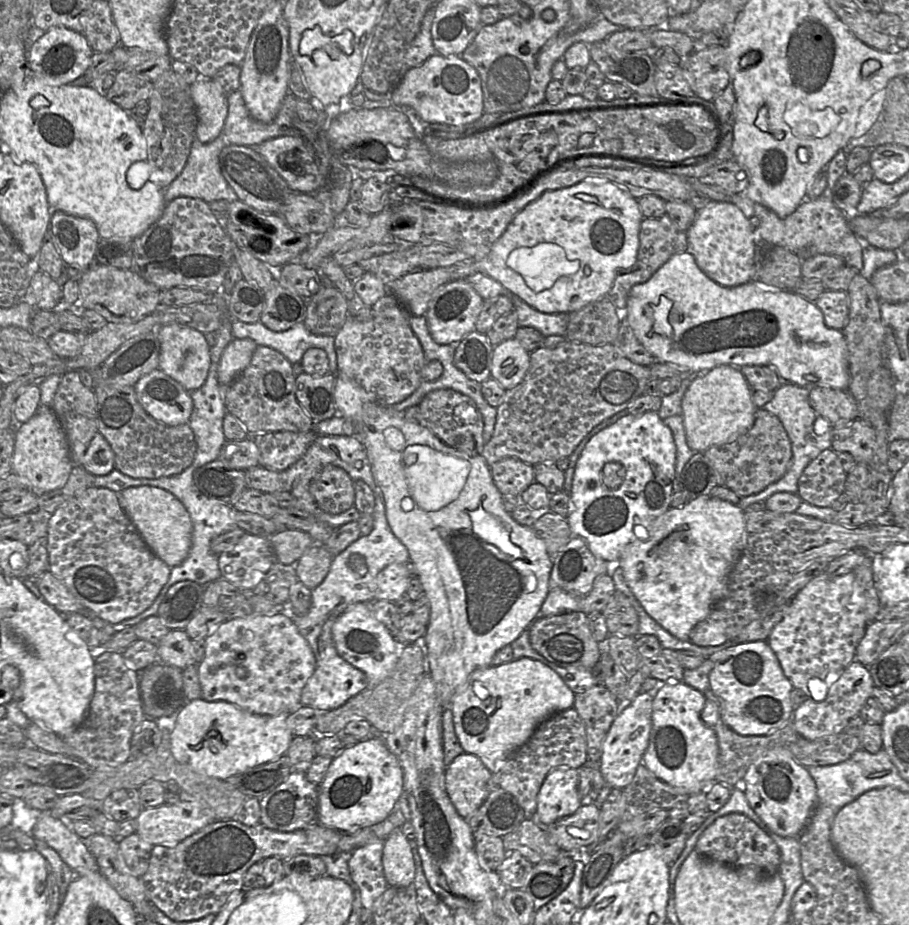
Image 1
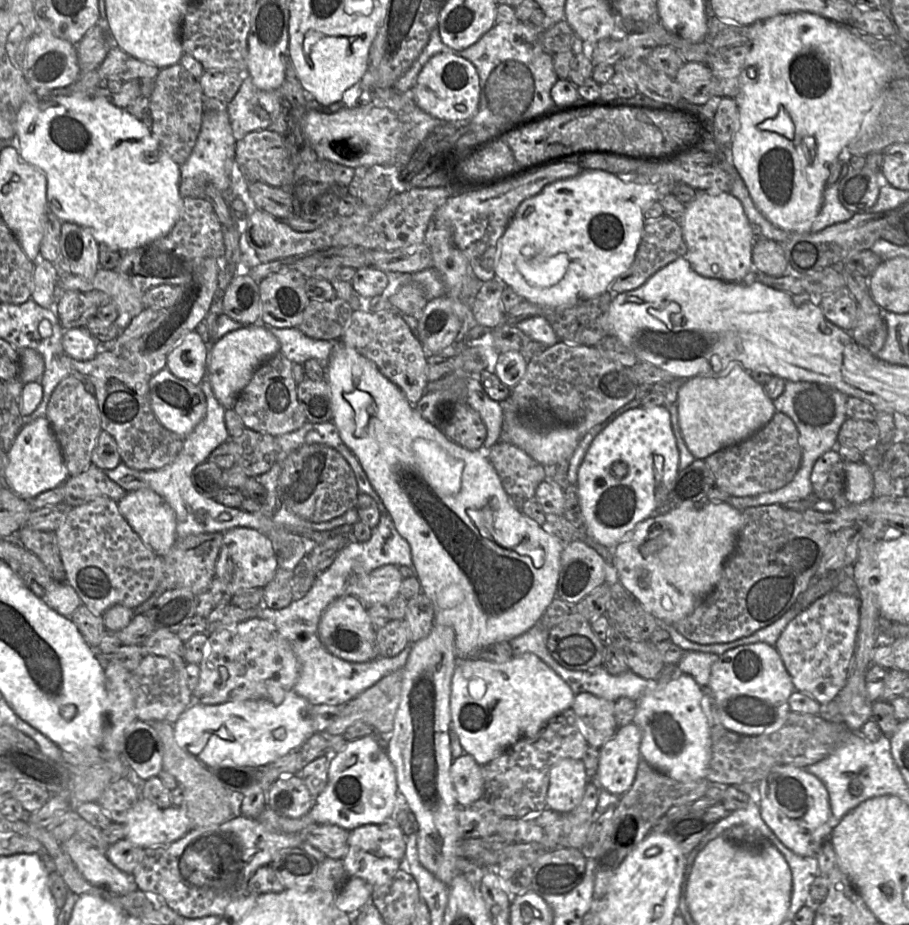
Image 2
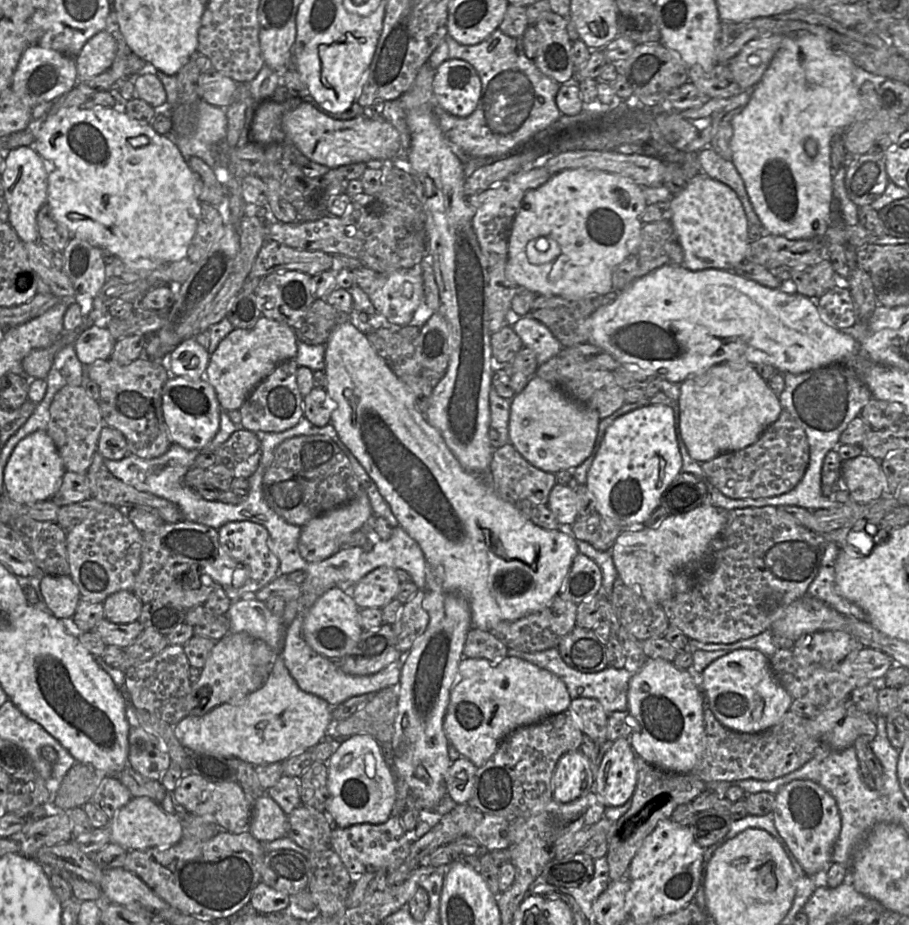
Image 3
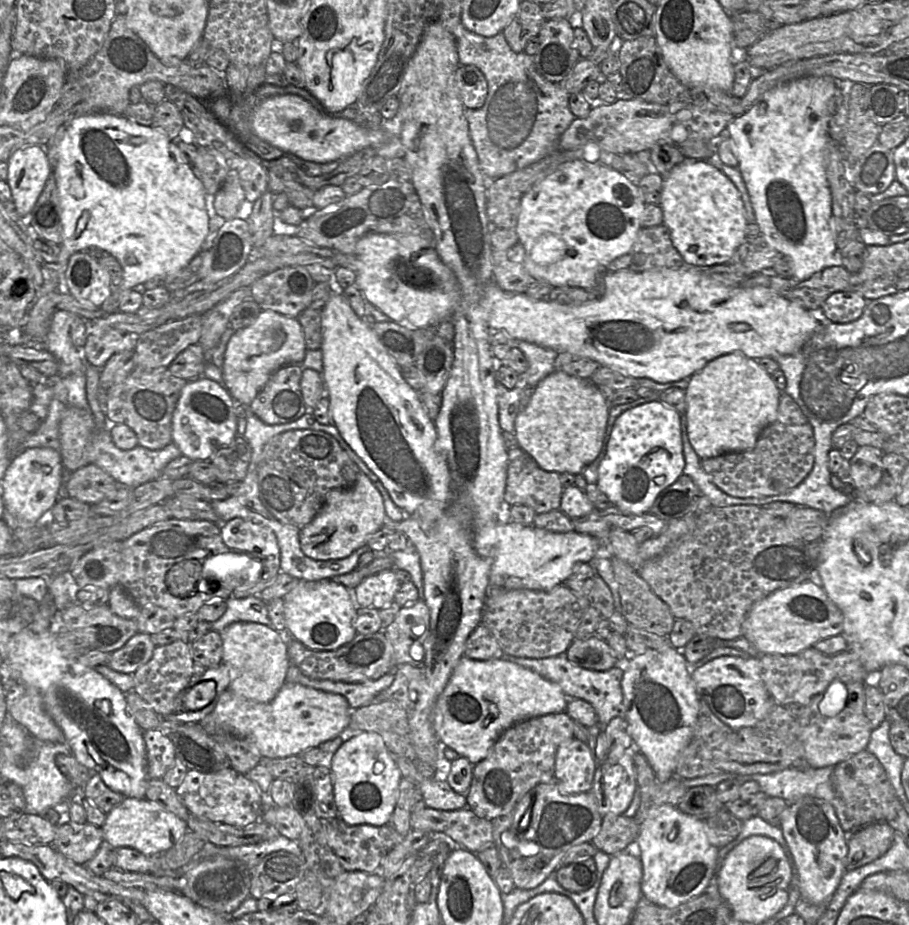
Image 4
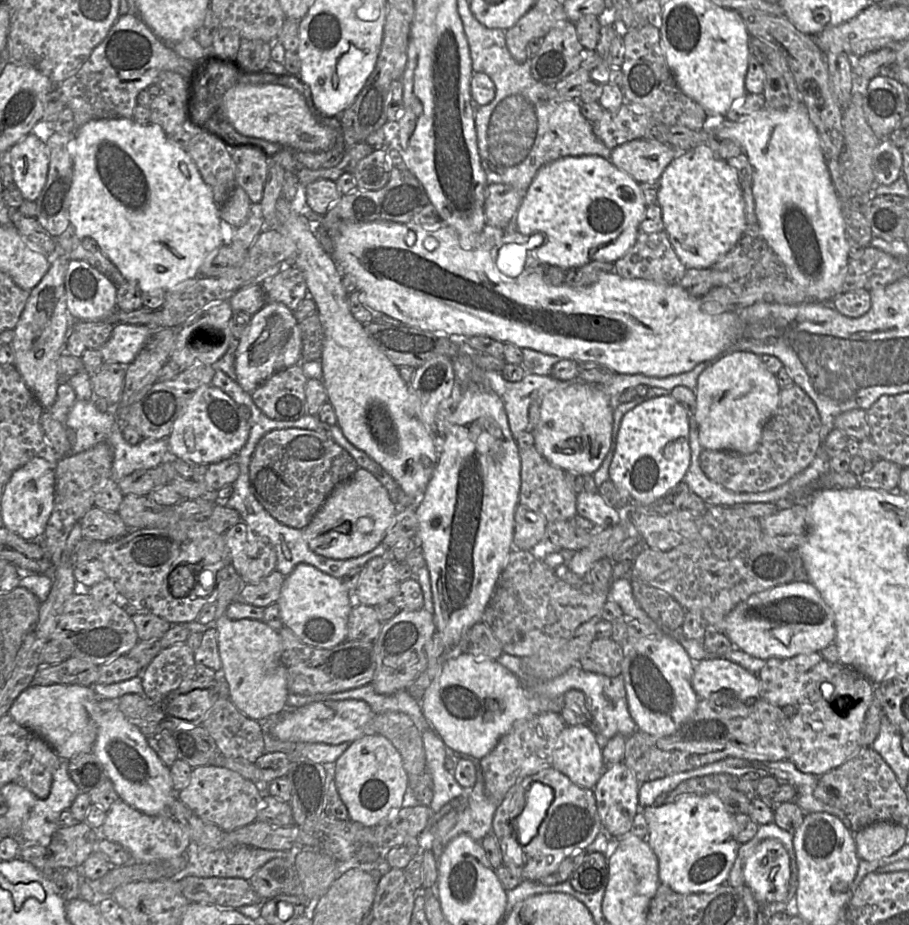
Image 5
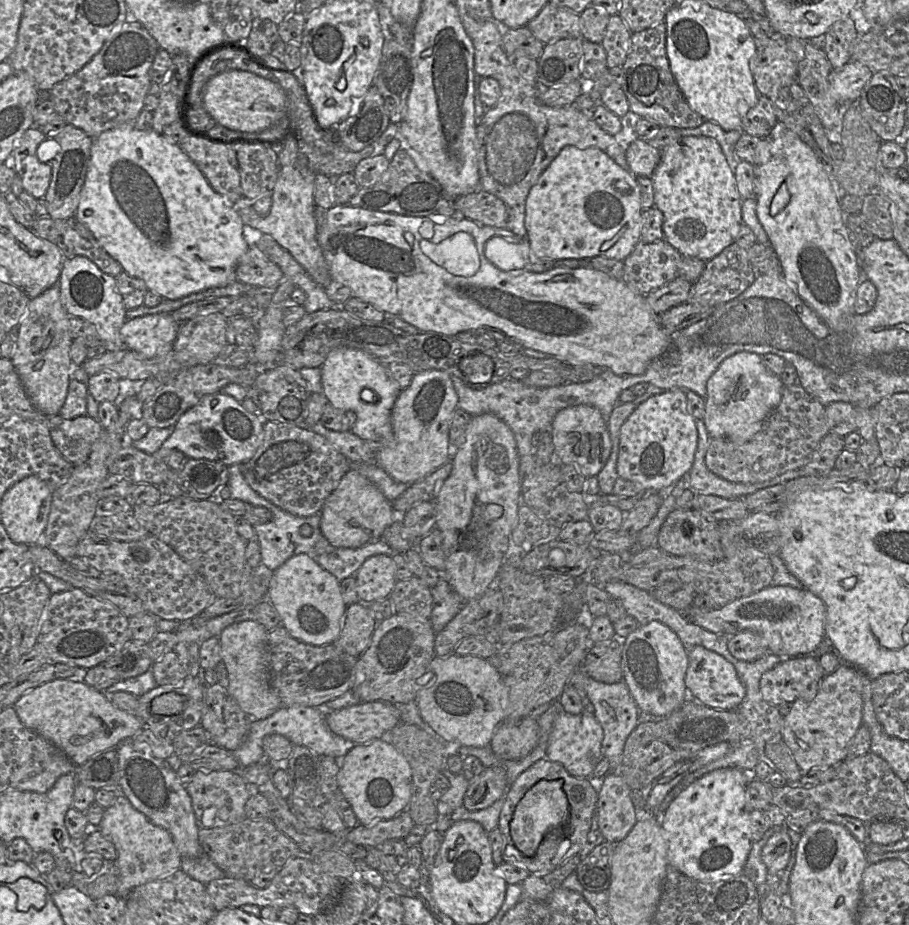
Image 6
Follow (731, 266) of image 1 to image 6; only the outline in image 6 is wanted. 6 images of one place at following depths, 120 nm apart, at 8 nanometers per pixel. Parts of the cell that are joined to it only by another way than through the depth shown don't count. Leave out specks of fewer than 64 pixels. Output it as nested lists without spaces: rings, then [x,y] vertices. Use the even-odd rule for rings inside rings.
[[[683,136],[661,150],[660,162],[650,178],[654,206],[664,216],[664,239],[682,256],[707,262],[735,242],[743,224],[734,170],[711,137]]]

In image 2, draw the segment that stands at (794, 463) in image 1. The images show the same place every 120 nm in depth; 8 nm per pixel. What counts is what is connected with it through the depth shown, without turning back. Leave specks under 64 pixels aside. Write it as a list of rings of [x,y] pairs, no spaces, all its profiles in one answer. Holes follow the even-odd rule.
[[[786,381],[783,393],[773,400],[773,404],[776,411],[792,419],[798,430],[799,445],[802,450],[800,467],[791,482],[778,490],[755,496],[732,496],[727,499],[726,503],[739,511],[743,511],[755,506],[785,505],[789,502],[803,500],[812,495],[813,488],[810,476],[813,466],[825,452],[836,449],[839,430],[847,419],[847,398],[846,394],[827,385],[805,381]]]

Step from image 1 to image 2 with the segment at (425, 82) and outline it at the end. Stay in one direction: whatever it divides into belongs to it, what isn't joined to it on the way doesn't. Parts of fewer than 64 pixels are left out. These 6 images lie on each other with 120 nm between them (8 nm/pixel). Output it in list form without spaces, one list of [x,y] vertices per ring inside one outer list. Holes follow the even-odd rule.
[[[443,51],[431,57],[411,90],[417,106],[442,122],[470,122],[478,111],[481,93],[479,74],[471,61],[457,54]]]

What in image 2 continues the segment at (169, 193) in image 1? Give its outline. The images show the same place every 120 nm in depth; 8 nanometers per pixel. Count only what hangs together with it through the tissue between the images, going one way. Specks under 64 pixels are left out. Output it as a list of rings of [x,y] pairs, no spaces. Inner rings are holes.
[[[227,109],[205,110],[196,144],[189,158],[180,166],[179,192],[182,198],[203,198],[204,185],[208,182],[221,192],[229,189],[236,142]]]

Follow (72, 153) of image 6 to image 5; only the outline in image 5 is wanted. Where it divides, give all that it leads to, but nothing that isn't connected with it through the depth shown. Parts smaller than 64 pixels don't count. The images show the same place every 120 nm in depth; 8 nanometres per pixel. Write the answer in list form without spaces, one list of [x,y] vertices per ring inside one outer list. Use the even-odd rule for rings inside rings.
[[[55,132],[47,137],[46,144],[50,150],[50,161],[47,181],[36,200],[36,219],[52,237],[58,237],[69,227],[70,189],[73,179],[73,160],[68,150],[68,145],[75,137],[75,132]]]

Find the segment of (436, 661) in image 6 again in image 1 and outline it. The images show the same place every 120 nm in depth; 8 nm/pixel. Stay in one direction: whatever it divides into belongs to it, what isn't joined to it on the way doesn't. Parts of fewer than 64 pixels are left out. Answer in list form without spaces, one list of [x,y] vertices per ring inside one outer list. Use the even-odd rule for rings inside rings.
[[[522,657],[519,659],[513,659],[508,663],[504,663],[499,666],[490,665],[484,668],[475,669],[470,674],[468,681],[461,686],[458,692],[454,695],[449,707],[451,707],[453,713],[452,717],[454,721],[455,733],[464,752],[476,755],[491,773],[496,773],[503,767],[507,758],[531,738],[541,722],[555,713],[563,712],[573,707],[574,701],[575,693],[566,685],[558,673],[538,660]]]

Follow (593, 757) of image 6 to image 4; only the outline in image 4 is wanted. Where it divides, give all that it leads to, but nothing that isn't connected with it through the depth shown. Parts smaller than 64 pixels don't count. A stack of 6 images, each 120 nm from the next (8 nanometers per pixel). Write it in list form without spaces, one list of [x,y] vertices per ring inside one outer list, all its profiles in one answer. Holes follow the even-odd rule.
[[[573,737],[560,744],[554,770],[554,780],[560,792],[577,794],[591,791],[598,765],[588,743]]]

